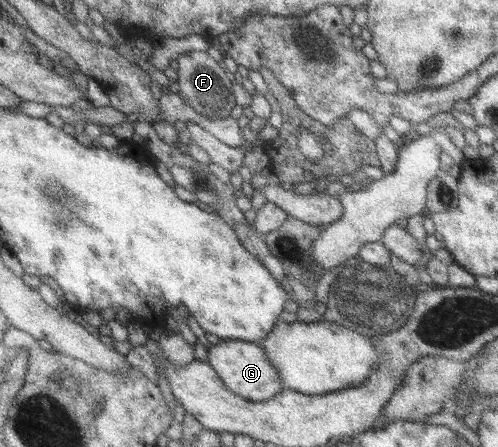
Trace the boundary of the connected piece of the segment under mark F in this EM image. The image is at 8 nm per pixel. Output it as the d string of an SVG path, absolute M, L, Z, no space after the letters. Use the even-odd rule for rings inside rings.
M189 51L180 55L177 62L178 94L185 104L204 117L228 117L235 100L232 99L233 91L230 91L230 81L224 77L224 71L222 67L218 67L218 61L214 61L214 58L210 57L206 51Z

